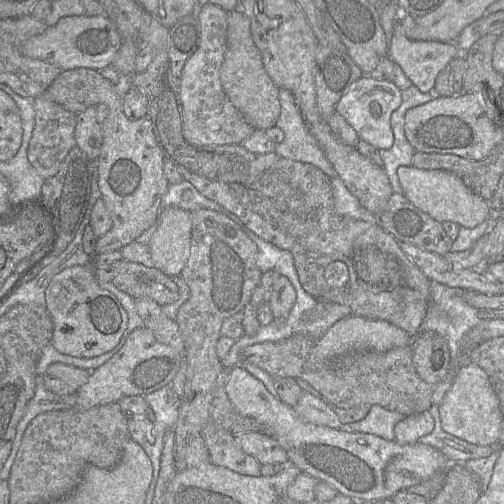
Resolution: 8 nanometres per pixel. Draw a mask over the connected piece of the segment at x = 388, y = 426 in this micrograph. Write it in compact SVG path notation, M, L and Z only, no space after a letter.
M372 405L365 418L344 426L347 431L371 433L386 440L394 440L394 426L406 416L381 405Z

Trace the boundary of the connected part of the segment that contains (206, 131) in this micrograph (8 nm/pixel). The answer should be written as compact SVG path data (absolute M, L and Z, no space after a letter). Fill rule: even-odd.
M201 2L196 16L200 26L199 44L184 64L180 85L180 99L186 115L186 138L197 145L241 144L255 129L230 102L220 82L228 12L217 5Z

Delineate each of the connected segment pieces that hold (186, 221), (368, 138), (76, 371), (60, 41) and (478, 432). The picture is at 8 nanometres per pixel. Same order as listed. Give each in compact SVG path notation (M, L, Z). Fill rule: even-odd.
M178 207L165 208L161 211L158 228L147 244L156 268L171 278L180 276L181 271L189 258L191 229L191 212Z
M362 76L349 86L338 101L335 111L345 118L360 139L378 149L388 150L394 142L390 118L402 102L401 94L402 91L393 82Z
M52 363L41 376L44 385L57 395L75 394L89 379L91 371L67 365Z
M105 14L99 16L70 16L61 18L56 25L27 39L21 46L21 52L34 59L46 61L64 70L89 68L100 71L112 62L120 48L122 37Z
M467 362L458 370L454 383L439 405L441 425L445 432L472 444L496 446L503 415L499 399L487 373L477 364Z

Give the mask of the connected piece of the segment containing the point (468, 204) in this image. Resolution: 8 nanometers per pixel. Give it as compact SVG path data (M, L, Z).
M400 166L397 176L403 195L415 207L441 223L450 221L459 226L474 228L489 218L489 203L472 192L460 177L450 171Z

